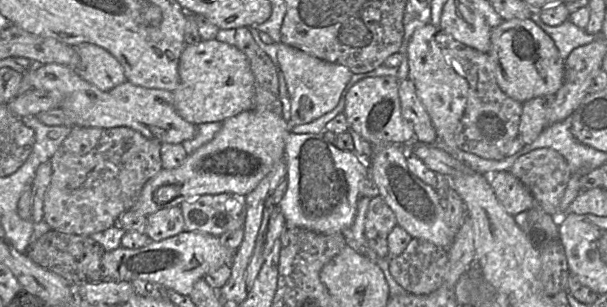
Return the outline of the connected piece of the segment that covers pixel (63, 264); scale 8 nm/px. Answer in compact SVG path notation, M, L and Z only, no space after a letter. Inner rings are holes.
M50 230L28 246L26 255L38 265L61 276L72 286L76 286L103 280L101 259L105 252L91 236Z

